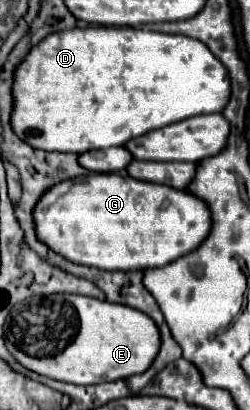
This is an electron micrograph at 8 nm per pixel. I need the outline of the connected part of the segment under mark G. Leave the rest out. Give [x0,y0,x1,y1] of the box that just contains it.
[34,174,210,270]

